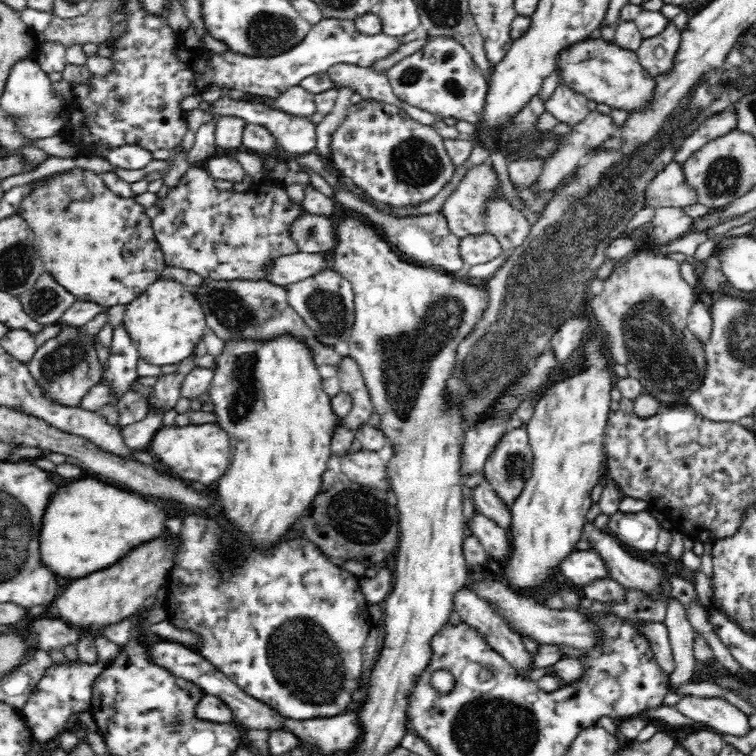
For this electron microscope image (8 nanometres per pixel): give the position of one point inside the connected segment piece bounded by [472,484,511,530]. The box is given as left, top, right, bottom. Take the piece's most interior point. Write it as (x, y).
(485, 500)

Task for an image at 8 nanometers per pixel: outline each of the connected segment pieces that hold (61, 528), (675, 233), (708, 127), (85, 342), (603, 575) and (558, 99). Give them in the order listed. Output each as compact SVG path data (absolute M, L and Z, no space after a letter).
M83 477L78 480L80 482L64 490L60 488L56 498L52 498L52 506L48 506L48 514L44 514L40 550L44 550L44 562L48 562L47 566L52 566L56 574L70 580L79 579L118 564L118 560L138 544L168 542L162 540L168 530L164 510L130 494L130 490L122 492L124 489L118 490L119 487L99 479Z
M664 207L655 210L652 218L652 234L649 246L666 246L686 235L692 217L681 207Z
M719 111L702 122L690 135L682 138L680 144L674 148L672 161L681 164L695 150L700 150L707 142L721 135L726 135L736 129L735 112Z
M64 327L61 333L37 349L27 364L28 370L36 382L36 388L40 388L40 393L52 404L80 407L84 395L100 382L102 365L94 347L96 341L97 338L82 335L77 328Z
M590 548L572 552L572 556L564 561L560 569L562 575L577 587L589 585L596 580L612 579L604 557Z
M562 83L546 100L545 110L562 123L578 125L590 113L588 98L570 83Z

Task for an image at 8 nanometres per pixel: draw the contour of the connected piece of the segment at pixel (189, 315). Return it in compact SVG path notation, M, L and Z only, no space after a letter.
M158 278L143 294L127 304L123 323L132 337L139 356L148 364L179 364L191 356L194 346L209 331L198 295L176 278Z

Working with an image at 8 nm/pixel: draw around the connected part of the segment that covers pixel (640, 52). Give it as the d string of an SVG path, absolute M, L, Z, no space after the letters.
M672 23L659 35L643 39L641 46L636 50L639 64L654 79L672 74L676 66L676 54L678 54L680 43L681 32Z

